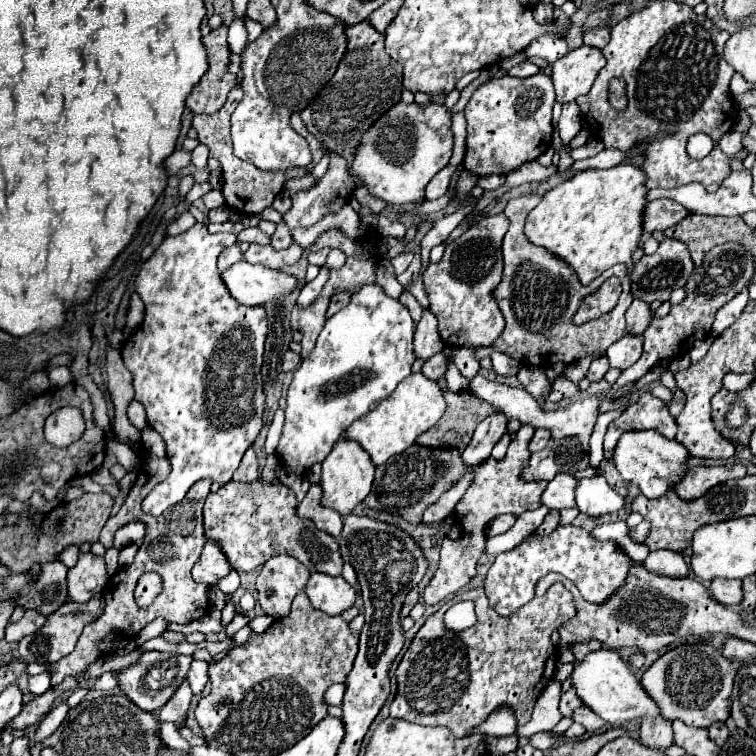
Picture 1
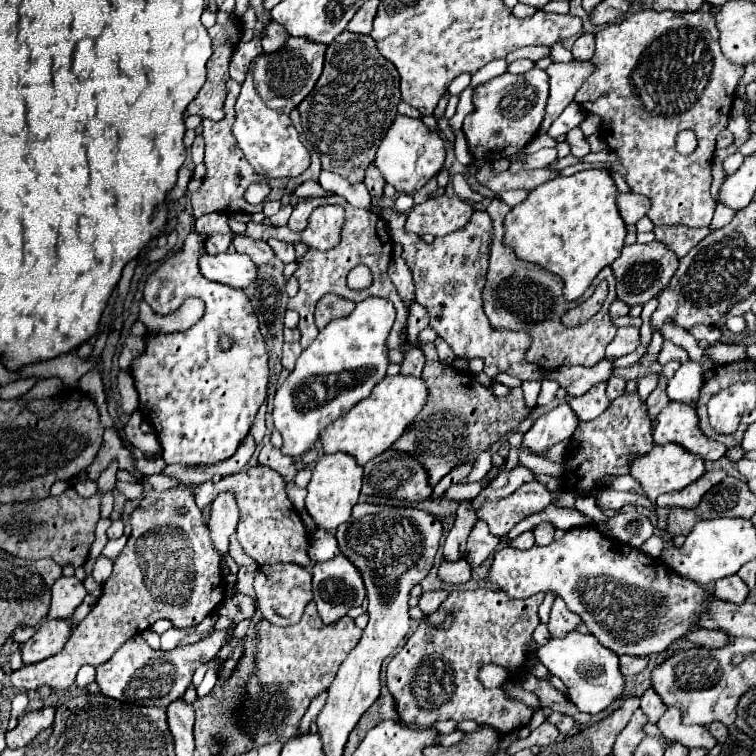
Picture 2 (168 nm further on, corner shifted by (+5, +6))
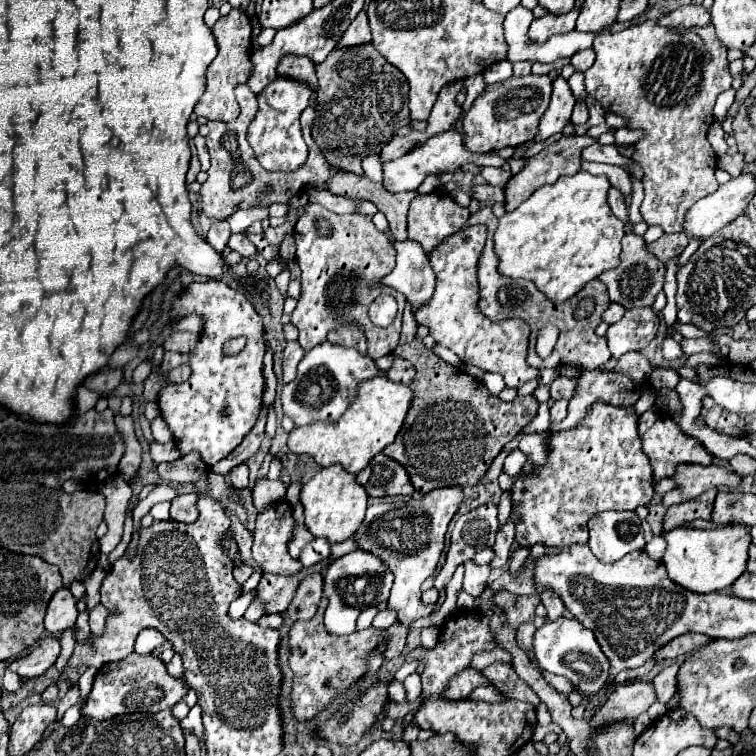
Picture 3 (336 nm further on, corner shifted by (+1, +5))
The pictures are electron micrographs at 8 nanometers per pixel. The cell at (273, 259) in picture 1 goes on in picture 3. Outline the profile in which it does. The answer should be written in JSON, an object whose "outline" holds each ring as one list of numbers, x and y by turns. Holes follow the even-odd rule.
{"outline":[[234,233,234,235,230,237,230,241,228,241,228,247,230,247,232,251,238,251,238,253,240,253,242,257,246,257,246,259,258,255,256,245,252,245,252,243,246,239,244,233]]}

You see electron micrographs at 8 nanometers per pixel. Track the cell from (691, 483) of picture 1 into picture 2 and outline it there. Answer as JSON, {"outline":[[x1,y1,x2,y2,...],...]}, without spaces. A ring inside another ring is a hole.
{"outline":[[710,470,708,474,704,474,704,478,700,478,700,482,694,482,692,486,686,486,684,490,676,492,676,494,662,494,656,504,660,508,684,508,684,510,690,510,690,508,696,508,702,500,702,496,712,488,716,486,722,478,726,476,724,470]]}

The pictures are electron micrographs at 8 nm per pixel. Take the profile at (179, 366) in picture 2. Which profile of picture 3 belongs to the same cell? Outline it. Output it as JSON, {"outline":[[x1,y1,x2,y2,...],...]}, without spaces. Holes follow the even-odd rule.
{"outline":[[222,281,190,283,180,295,172,299,172,319,192,313,202,317,202,331,196,347,190,353,166,351,160,363,162,373,168,373,186,363,192,369,192,375,184,383,164,383,158,393,158,407,174,435,178,451,182,455,196,451,206,465,214,465,242,443,244,435,252,431,256,415,260,415,262,411,262,365,268,349,266,331,260,315,244,297,244,293,228,287],[238,335,244,335,248,339,244,351,240,353,240,357,224,357,222,345,230,337]]}

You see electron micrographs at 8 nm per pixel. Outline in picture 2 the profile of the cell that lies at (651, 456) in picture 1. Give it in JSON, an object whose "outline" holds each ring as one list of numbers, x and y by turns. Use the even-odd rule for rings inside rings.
{"outline":[[668,444,668,446,654,446,646,456,636,456,632,460,632,472,630,472,636,480,640,480,646,496,656,502,656,498,660,494,666,492,678,492,682,488,686,488,688,484,696,482,698,478,702,478,706,474,704,468,704,460,696,458,694,454,688,454,688,450,680,450,680,446,676,444]]}

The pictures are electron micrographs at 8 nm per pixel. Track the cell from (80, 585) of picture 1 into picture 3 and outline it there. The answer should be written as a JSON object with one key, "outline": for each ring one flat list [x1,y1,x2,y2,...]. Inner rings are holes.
{"outline":[[62,587,62,589,58,589,54,593,54,597,48,603,44,627,46,627,48,633,58,635,64,629,72,627,76,623,76,617,78,617,76,599,74,599,74,595,66,587]]}

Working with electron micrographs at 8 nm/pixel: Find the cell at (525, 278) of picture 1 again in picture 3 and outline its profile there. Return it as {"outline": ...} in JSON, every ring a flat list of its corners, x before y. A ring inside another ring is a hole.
{"outline":[[490,207,480,209,476,213,470,215,468,225,476,225,476,223,484,223,488,227,488,241,486,247,482,251,480,263,478,263,478,281,480,281,480,311,492,319,492,321,502,321,502,319,510,319,510,317,520,317,530,325,530,347,528,347,528,365,536,367,536,369,544,369,544,367,552,367,552,369,560,369,564,365,574,365,580,369,596,369,600,365,604,365,610,359,610,351,608,351,608,341,604,337,598,337,594,331,602,321,602,313,608,309,610,299,608,299,608,289,604,287,604,283,600,283,598,279,590,281,586,285,586,289,580,291,580,299,570,299,564,305,552,303,552,299,548,299,540,289,536,289,536,285,532,281,522,281,522,279,508,279,504,275,500,275,500,271,496,271,498,259,494,253,494,231,496,231,496,215,492,213],[582,299,594,299,594,311,592,315,588,315,586,319,578,319,576,317,576,309,578,303],[544,325,556,325,560,329,560,337,558,343,554,347,554,351,550,353,548,359,538,357,536,353,536,335]]}

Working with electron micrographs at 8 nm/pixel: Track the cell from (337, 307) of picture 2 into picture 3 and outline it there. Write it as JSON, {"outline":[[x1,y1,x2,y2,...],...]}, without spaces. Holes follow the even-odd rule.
{"outline":[[342,323,336,331,328,333,328,341,340,343,344,347,356,347,360,353,366,353,366,345,368,345,364,339,364,331,360,331,356,323]]}

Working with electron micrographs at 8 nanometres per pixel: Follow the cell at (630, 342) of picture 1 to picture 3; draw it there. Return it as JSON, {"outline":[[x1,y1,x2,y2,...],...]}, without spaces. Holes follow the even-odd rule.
{"outline":[[636,307,628,309,626,315,612,323,606,339,612,357,620,359,624,353,642,351,658,331,658,315,652,313,650,307]]}

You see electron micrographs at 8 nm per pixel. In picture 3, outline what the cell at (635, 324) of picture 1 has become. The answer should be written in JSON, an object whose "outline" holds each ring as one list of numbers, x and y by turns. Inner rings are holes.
{"outline":[[610,303,610,307,604,311,604,315,602,315,602,319,606,321,606,323,616,323,616,321,620,321,620,317,624,315,624,307,620,307,618,303]]}

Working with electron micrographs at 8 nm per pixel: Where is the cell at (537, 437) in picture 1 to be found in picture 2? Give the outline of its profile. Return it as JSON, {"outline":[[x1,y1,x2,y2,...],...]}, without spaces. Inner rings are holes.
{"outline":[[560,402,544,416,540,416,534,426,522,436,522,448,530,448,534,454,544,454,554,444,568,440,576,426,576,414,566,402]]}

